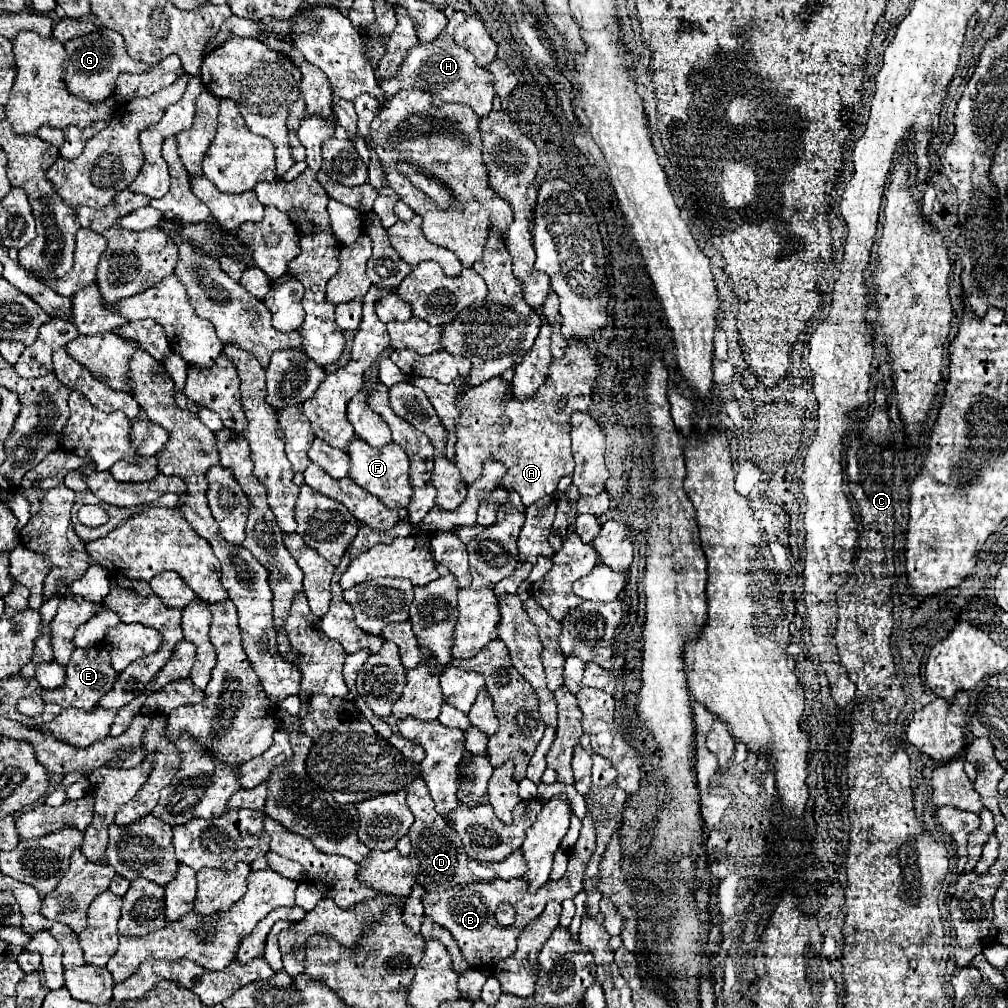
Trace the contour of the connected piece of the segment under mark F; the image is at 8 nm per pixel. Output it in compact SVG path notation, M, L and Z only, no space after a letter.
M354 438L350 442L348 454L350 454L350 478L358 486L362 486L372 496L378 496L388 508L408 506L412 498L412 488L408 482L408 460L406 460L406 452L398 448L398 444L390 442L388 446L382 446L382 448L370 448L364 440Z

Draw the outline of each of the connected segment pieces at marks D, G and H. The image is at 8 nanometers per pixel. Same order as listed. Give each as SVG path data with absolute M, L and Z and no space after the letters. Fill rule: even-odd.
M420 776L414 778L406 788L406 804L414 814L414 824L410 826L410 832L408 832L412 840L412 852L408 858L414 868L416 882L428 892L446 892L456 884L468 884L468 882L490 882L496 878L512 880L512 878L524 876L526 864L522 860L520 850L512 852L506 860L498 864L482 864L482 862L470 860L462 848L462 842L458 840L458 832L454 832L452 824L446 824L446 820L434 810L434 800L430 798L428 788Z
M98 28L92 34L86 34L86 36L64 42L64 46L66 46L66 52L68 52L66 62L64 62L66 88L68 88L70 94L74 94L78 98L84 98L84 100L94 100L94 102L106 100L108 96L114 94L114 84L116 84L118 74L124 74L124 72L142 74L142 72L152 68L146 62L132 60L126 54L124 38L116 30L110 30L110 28Z
M454 12L454 16L450 18L448 26L440 32L440 36L428 44L416 44L410 52L408 58L404 58L404 62L400 64L396 76L392 78L382 78L378 84L382 88L382 98L372 98L370 94L360 94L354 100L356 106L356 114L358 114L358 134L364 136L366 144L370 144L370 122L374 120L376 112L386 104L386 100L390 96L394 96L394 92L400 90L424 90L430 92L434 98L434 104L446 104L446 102L458 102L458 104L468 104L472 106L472 110L478 116L486 116L492 110L492 74L486 72L484 68L480 68L474 62L474 56L470 52L466 52L466 48L454 44L454 30L458 26L462 26L466 20L466 16L462 12Z

